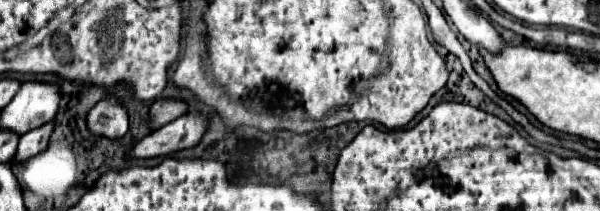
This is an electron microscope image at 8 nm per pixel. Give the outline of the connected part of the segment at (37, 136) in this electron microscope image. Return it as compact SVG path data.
M54 120L46 122L44 126L38 126L34 130L28 130L26 134L22 134L20 144L18 144L18 152L16 152L16 162L24 162L26 158L32 158L34 154L46 150L48 140L54 132Z

